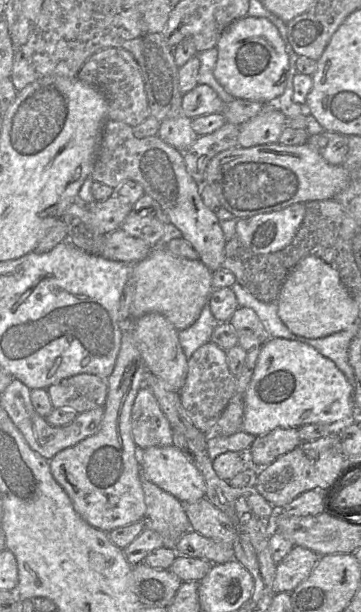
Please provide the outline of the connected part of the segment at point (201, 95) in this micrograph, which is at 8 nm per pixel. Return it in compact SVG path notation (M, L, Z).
M198 84L194 89L182 95L181 113L185 117L195 117L222 113L225 103L208 85Z

